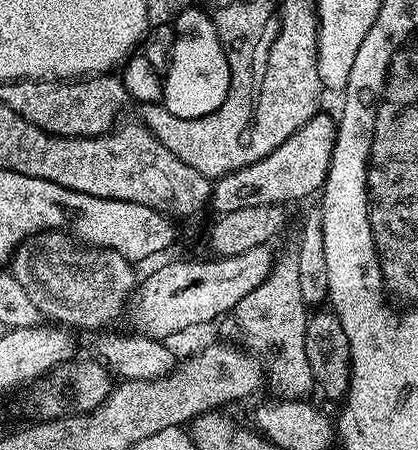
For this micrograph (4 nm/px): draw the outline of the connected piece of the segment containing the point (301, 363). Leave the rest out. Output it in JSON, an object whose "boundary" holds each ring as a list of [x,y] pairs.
{"boundary":[[[296,253],[284,255],[281,259],[279,256],[273,262],[272,271],[262,281],[262,285],[258,285],[258,289],[250,289],[250,293],[246,293],[246,297],[242,297],[242,301],[238,301],[238,305],[230,312],[232,327],[236,330],[235,342],[259,364],[263,378],[272,386],[272,391],[276,394],[273,396],[281,400],[303,400],[307,396],[304,394],[308,390],[311,392],[314,387],[310,361],[306,361],[306,325],[310,311],[304,304],[298,285],[298,259]]]}

